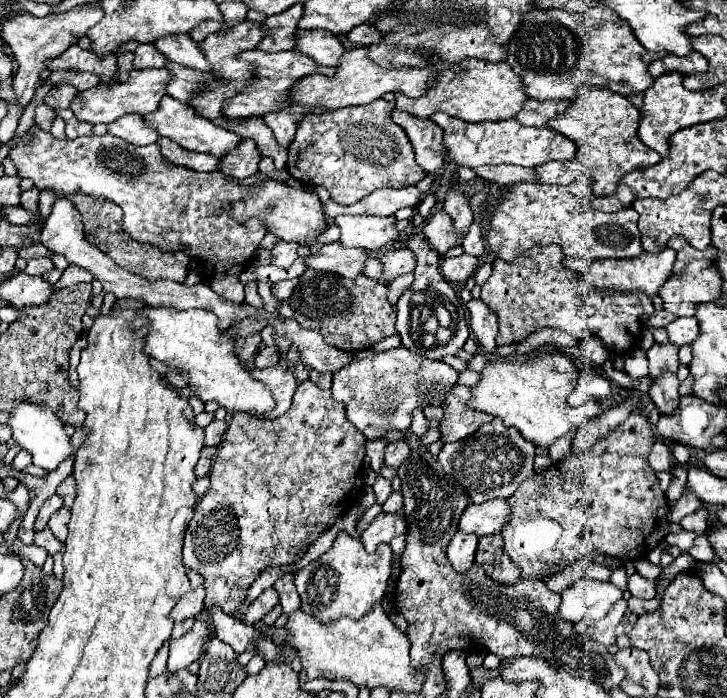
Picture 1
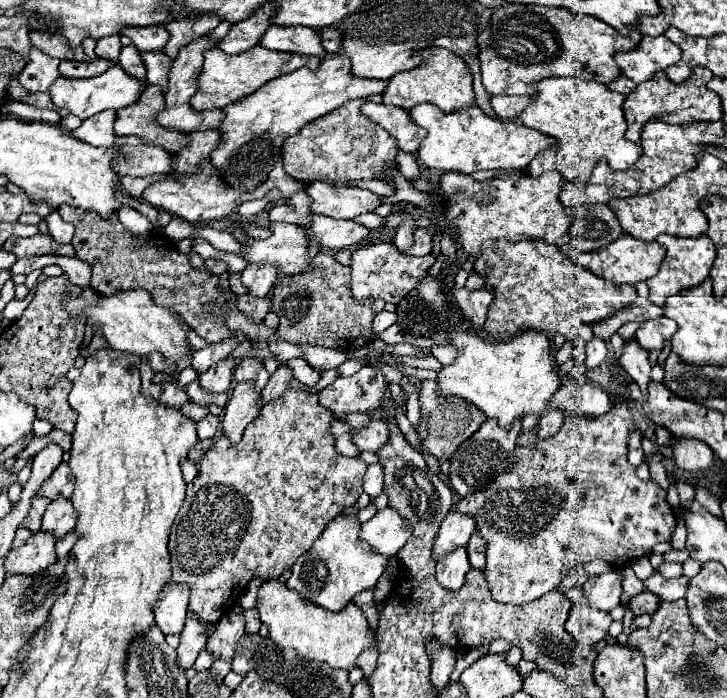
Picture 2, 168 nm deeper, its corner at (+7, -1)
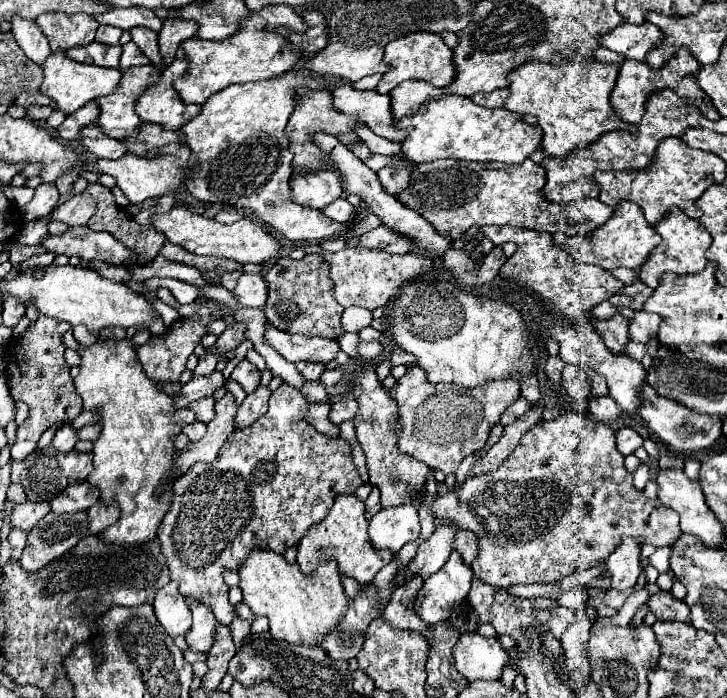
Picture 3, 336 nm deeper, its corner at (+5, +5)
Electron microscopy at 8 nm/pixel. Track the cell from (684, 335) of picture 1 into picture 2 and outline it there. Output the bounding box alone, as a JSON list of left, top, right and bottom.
[636,316,678,350]

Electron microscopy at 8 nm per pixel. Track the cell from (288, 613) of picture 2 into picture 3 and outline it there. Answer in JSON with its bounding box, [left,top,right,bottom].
[238,550,348,646]

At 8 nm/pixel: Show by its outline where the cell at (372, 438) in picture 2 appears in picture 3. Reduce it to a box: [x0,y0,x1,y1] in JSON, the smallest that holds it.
[330,396,358,424]

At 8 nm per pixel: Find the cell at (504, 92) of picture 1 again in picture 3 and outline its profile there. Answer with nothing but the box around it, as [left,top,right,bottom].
[376,32,456,94]

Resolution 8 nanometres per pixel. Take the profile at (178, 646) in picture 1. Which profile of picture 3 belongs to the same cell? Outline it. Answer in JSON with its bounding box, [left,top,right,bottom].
[186,600,220,652]

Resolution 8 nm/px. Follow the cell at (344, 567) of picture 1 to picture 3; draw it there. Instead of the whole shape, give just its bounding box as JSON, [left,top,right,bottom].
[298,494,394,584]

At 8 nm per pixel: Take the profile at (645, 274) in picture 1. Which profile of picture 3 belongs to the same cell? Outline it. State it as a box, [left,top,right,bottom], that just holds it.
[552,200,660,270]

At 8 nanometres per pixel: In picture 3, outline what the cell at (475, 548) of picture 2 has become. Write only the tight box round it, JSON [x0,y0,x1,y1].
[454,530,476,564]

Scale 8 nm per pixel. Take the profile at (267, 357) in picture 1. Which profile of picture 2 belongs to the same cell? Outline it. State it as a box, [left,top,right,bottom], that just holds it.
[234,358,270,388]

